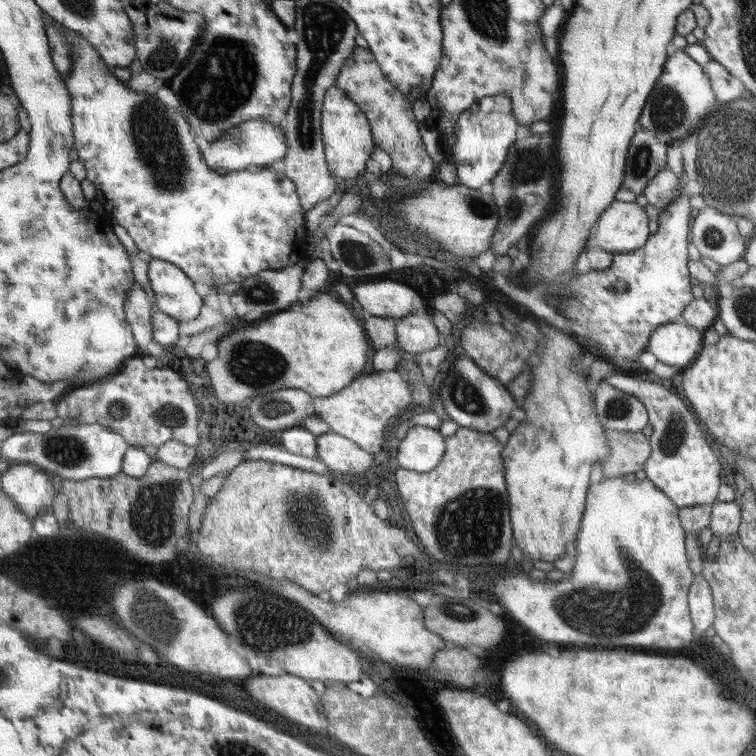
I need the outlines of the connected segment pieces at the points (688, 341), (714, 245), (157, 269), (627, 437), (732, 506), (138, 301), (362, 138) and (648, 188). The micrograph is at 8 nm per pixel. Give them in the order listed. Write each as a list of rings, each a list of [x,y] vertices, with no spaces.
[[[683,321],[663,324],[657,328],[656,331],[650,335],[649,347],[647,350],[654,353],[658,361],[670,367],[676,367],[680,369],[689,367],[697,359],[699,352],[704,346],[704,333],[700,332],[693,326],[686,325]]]
[[[706,206],[694,218],[691,234],[693,236],[691,244],[698,247],[701,256],[711,258],[720,266],[743,260],[748,240],[738,232],[734,216],[727,215],[717,208]]]
[[[151,258],[147,275],[154,291],[156,310],[180,322],[194,320],[204,307],[202,297],[194,289],[194,281],[177,266],[159,258]]]
[[[605,430],[609,440],[609,455],[601,460],[606,477],[634,474],[642,470],[649,460],[650,445],[642,432]]]
[[[736,501],[711,504],[709,528],[721,540],[735,536],[741,523],[741,508]]]
[[[134,281],[125,300],[125,317],[133,331],[134,340],[142,355],[148,356],[148,347],[152,338],[152,310],[148,304],[146,290]]]
[[[338,87],[326,89],[321,112],[321,137],[325,146],[325,160],[330,172],[340,178],[360,178],[368,170],[368,161],[376,147],[372,125],[360,107]]]
[[[662,169],[644,187],[643,194],[650,204],[664,210],[679,195],[679,176],[670,169]]]

